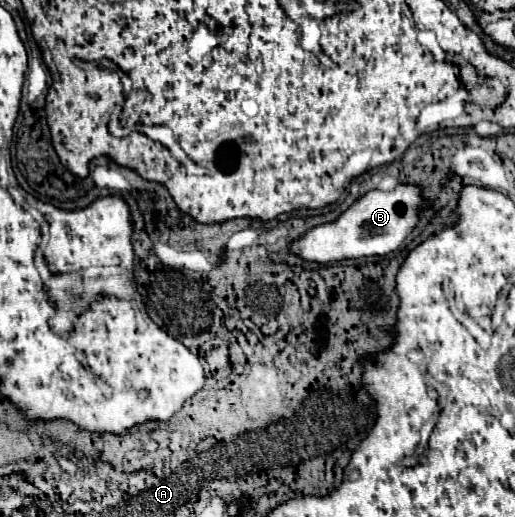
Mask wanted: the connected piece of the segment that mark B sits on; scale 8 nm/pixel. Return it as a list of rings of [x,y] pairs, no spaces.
[[[399,184],[391,192],[371,190],[361,196],[349,210],[345,210],[335,222],[317,226],[309,230],[301,240],[291,244],[291,252],[299,254],[303,260],[311,262],[333,262],[343,258],[363,258],[363,256],[383,256],[397,250],[407,234],[417,224],[417,214],[425,208],[419,186]]]

